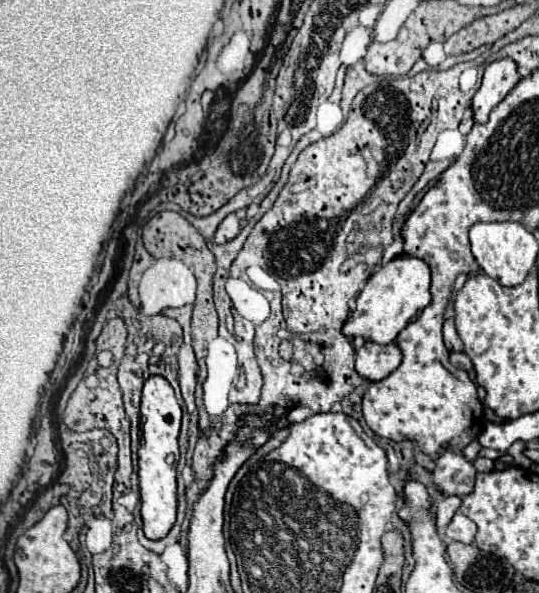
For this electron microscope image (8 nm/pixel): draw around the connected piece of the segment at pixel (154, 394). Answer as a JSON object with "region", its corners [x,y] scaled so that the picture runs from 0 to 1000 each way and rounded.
{"region":[[[280,634],[265,651],[262,671],[262,728],[265,752],[258,755],[258,826],[262,826],[262,874],[265,897],[276,911],[299,911],[325,884],[328,863],[328,813],[325,776],[332,769],[332,722],[336,685],[325,671],[317,648],[299,634]]]}

